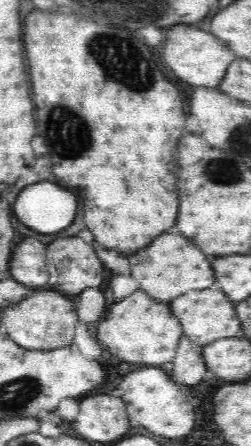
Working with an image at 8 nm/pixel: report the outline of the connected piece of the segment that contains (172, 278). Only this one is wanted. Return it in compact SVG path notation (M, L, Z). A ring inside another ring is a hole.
M161 233L153 237L146 246L126 256L130 274L136 278L138 289L158 302L167 304L170 299L184 294L187 290L202 290L215 286L209 257L198 245L181 235Z

